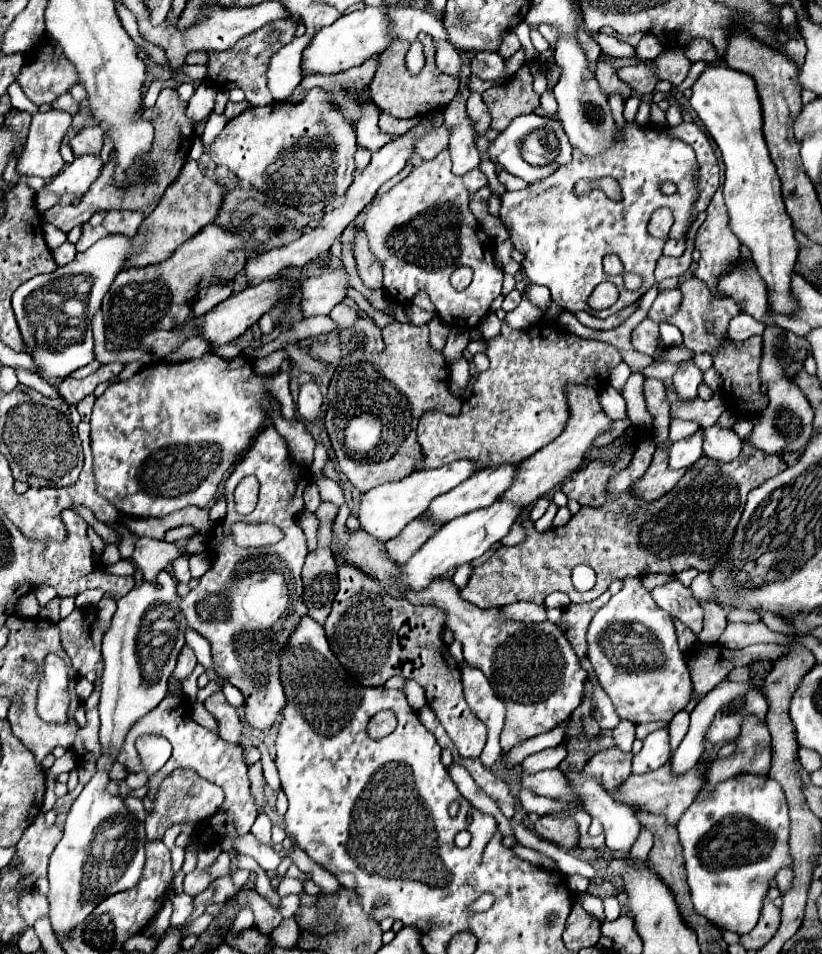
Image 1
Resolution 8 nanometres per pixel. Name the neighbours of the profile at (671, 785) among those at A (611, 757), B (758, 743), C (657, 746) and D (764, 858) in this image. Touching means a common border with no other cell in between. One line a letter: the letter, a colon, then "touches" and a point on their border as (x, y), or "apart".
A: touches (621, 784)
B: touches (704, 776)
C: touches (651, 770)
D: touches (682, 814)

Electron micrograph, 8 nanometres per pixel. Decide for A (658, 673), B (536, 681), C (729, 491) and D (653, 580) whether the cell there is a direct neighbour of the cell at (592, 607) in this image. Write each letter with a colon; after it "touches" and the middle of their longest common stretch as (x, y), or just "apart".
A: touches (589, 624)
B: touches (568, 641)
C: touches (590, 600)
D: apart

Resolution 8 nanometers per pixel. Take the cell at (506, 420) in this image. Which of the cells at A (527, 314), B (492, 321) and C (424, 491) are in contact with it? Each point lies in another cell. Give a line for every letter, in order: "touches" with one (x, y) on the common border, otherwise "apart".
A: touches (521, 329)
B: touches (497, 334)
C: touches (450, 463)

